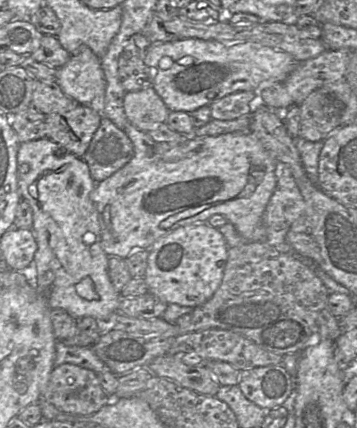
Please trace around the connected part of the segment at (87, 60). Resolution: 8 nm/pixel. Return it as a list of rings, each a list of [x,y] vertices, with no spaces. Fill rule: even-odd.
[[[81,47],[77,54],[71,55],[63,66],[57,68],[55,81],[68,97],[103,114],[106,79],[101,59],[90,48]]]

